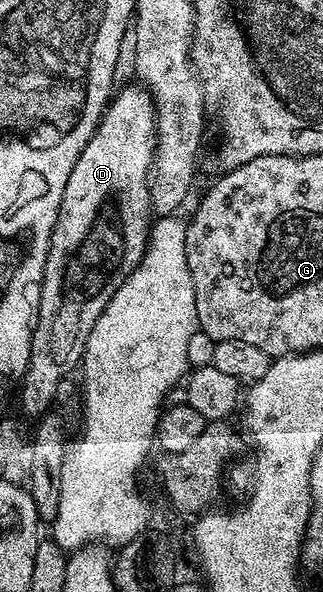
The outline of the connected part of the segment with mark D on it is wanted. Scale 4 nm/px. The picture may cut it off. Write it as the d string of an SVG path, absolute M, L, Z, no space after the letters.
M134 83L119 88L113 94L102 120L95 127L94 134L88 139L84 151L80 151L76 167L72 167L72 175L68 175L68 183L60 199L58 218L48 247L48 259L44 263L44 279L36 310L30 359L26 374L20 382L22 409L26 413L42 415L53 406L50 404L53 403L62 380L82 364L88 335L92 335L96 319L102 314L104 307L108 307L112 295L116 295L116 291L126 282L128 275L132 275L132 271L146 254L152 224L148 178L157 145L158 119L150 94Z

